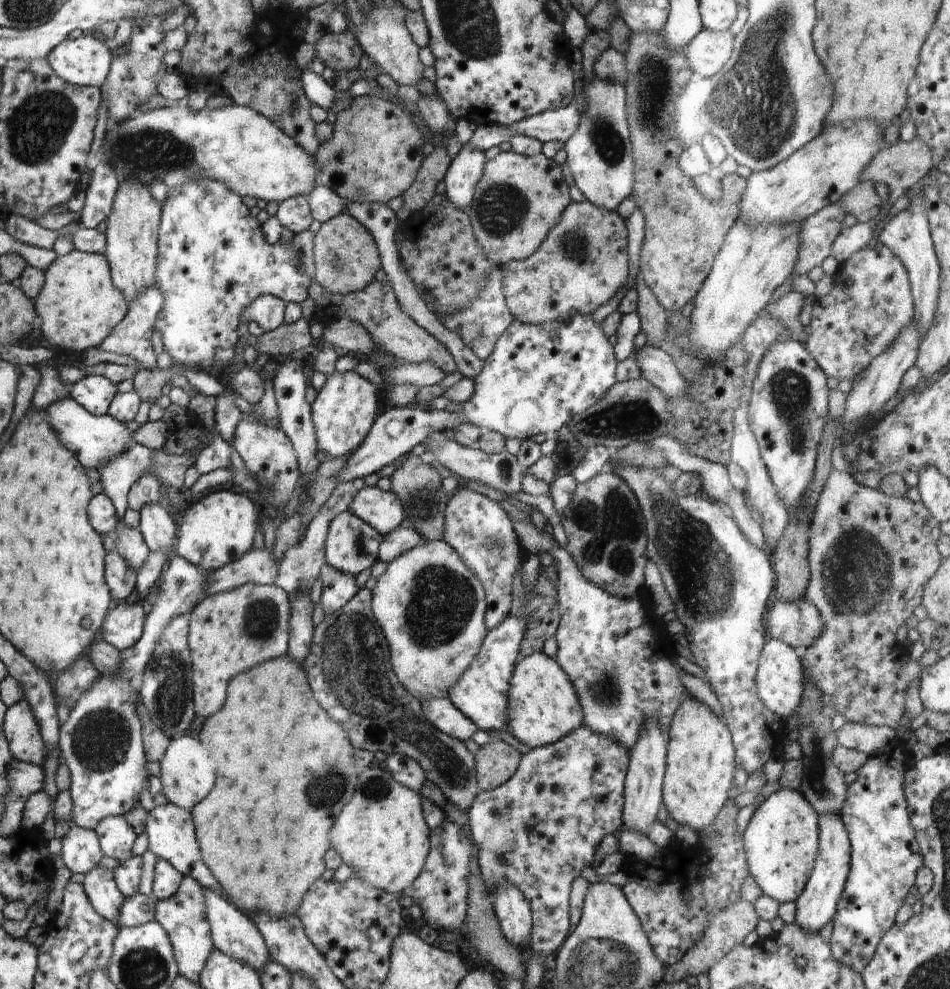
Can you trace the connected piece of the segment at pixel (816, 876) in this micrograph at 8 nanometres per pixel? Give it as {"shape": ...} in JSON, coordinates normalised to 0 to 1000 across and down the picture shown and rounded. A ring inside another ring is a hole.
{"shape":[[[862,825],[862,859],[855,885],[846,901],[837,911],[837,934],[852,943],[862,943],[878,929],[882,912],[888,902],[895,882],[896,854],[891,837],[883,825]]]}

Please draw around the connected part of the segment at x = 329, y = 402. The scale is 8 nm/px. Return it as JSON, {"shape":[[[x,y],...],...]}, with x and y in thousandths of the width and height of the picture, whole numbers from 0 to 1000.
{"shape":[[[355,375],[349,377],[349,380],[343,384],[343,388],[335,394],[335,401],[327,410],[328,427],[333,435],[333,449],[336,455],[344,457],[348,462],[365,462],[380,451],[398,421],[398,397],[398,390],[381,382],[374,375],[363,378]]]}

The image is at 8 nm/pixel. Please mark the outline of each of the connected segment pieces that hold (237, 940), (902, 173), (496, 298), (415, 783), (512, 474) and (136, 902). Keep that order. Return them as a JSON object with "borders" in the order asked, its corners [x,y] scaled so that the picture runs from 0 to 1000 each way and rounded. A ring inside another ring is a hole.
{"borders":[[[[220,899],[215,900],[218,915],[218,930],[222,939],[224,957],[237,967],[259,974],[267,982],[274,983],[286,970],[280,960],[277,947],[269,939],[269,936],[257,922],[249,919],[234,904],[226,904]]],[[[948,141],[936,150],[932,148],[926,152],[920,161],[914,166],[914,169],[905,176],[905,182],[907,184],[920,184],[926,186],[933,186],[937,192],[937,200],[931,210],[931,215],[935,214],[937,210],[942,206],[951,197],[955,196],[955,193],[964,186],[968,180],[977,177],[982,170],[982,155],[978,149],[967,141],[961,141],[960,143],[949,143]]],[[[526,270],[517,272],[512,290],[504,296],[504,301],[499,303],[493,312],[484,312],[484,316],[469,319],[465,316],[463,324],[466,330],[478,336],[486,347],[499,356],[503,363],[512,364],[520,355],[524,342],[535,333],[542,324],[535,314],[531,297],[528,296],[529,275]]],[[[408,762],[405,768],[408,781],[421,794],[441,801],[447,793],[448,785],[438,768],[425,764],[425,762]]],[[[459,437],[446,449],[449,449],[452,452],[449,456],[457,461],[459,466],[464,468],[475,478],[484,481],[491,487],[501,486],[519,494],[523,494],[533,501],[543,501],[549,497],[548,488],[553,481],[552,475],[545,470],[544,461],[539,461],[533,455],[514,460],[504,454],[486,452],[478,445],[473,445],[468,437]]],[[[148,903],[133,908],[128,914],[125,930],[127,937],[147,937],[163,930],[163,912],[161,906],[151,906]]]]}

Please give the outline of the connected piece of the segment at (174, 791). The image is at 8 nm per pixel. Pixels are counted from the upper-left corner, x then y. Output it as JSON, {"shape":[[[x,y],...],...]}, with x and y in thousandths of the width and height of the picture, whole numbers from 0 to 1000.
{"shape":[[[200,744],[181,746],[176,755],[172,768],[168,770],[171,778],[171,802],[178,812],[196,820],[202,820],[204,813],[208,813],[213,807],[219,805],[219,801],[225,797],[227,789],[227,770],[217,762],[217,756]]]}

